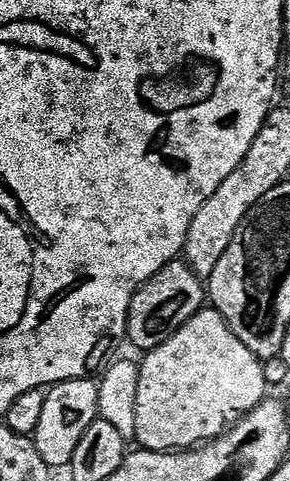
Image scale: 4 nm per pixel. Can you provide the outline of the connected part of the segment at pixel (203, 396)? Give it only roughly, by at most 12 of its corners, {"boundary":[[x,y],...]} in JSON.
{"boundary":[[213,308],[141,359],[134,438],[189,450],[267,397]]}

